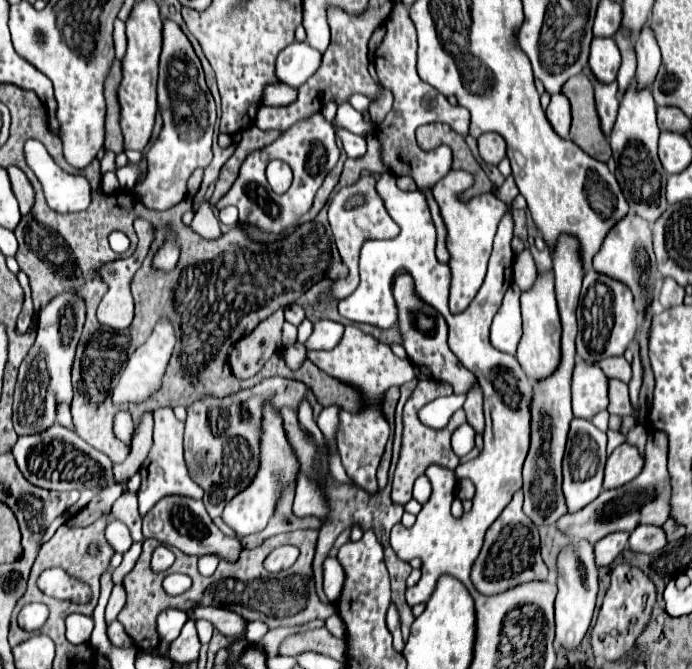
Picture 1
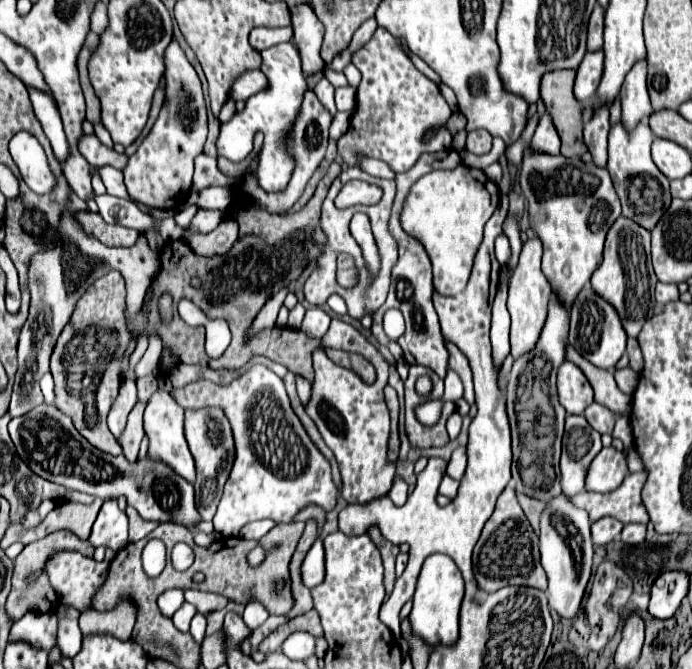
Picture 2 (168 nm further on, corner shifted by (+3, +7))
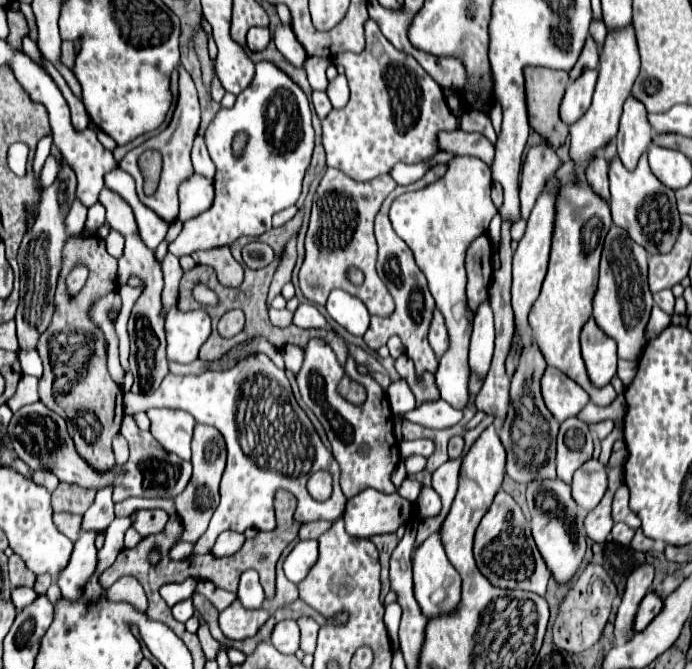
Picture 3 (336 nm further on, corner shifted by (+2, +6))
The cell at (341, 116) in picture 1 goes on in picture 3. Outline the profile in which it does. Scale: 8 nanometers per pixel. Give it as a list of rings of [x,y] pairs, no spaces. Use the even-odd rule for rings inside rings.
[[[344,74],[336,76],[336,78],[330,82],[326,94],[328,94],[328,98],[330,98],[330,102],[332,102],[334,108],[342,108],[344,104],[348,104],[350,88],[348,88],[348,80],[346,80],[346,76],[344,76]]]

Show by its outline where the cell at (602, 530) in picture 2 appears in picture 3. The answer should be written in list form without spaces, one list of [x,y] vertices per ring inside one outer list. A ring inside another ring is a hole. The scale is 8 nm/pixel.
[[[616,460],[612,462],[610,466],[610,488],[608,492],[604,494],[602,502],[592,510],[588,512],[586,520],[584,520],[584,526],[586,526],[586,534],[588,538],[592,538],[594,542],[604,542],[614,526],[614,520],[612,520],[612,514],[610,514],[610,504],[612,504],[612,494],[616,492]]]

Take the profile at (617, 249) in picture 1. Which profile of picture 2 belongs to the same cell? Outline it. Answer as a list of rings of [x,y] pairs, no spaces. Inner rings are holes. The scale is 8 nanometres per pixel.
[[[619,217],[607,233],[603,263],[597,267],[597,271],[591,277],[591,287],[595,289],[595,293],[599,293],[599,297],[615,305],[615,311],[619,313],[627,337],[639,335],[639,329],[645,325],[645,321],[651,319],[655,307],[653,291],[655,291],[657,277],[651,265],[649,241],[651,241],[651,233],[647,229],[639,227],[627,217]]]

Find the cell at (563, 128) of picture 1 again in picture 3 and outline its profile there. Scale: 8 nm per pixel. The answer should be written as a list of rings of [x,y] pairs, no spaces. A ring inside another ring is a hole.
[[[536,144],[528,150],[526,162],[520,176],[520,206],[522,218],[526,220],[544,190],[546,180],[562,166],[560,156],[550,144]]]

